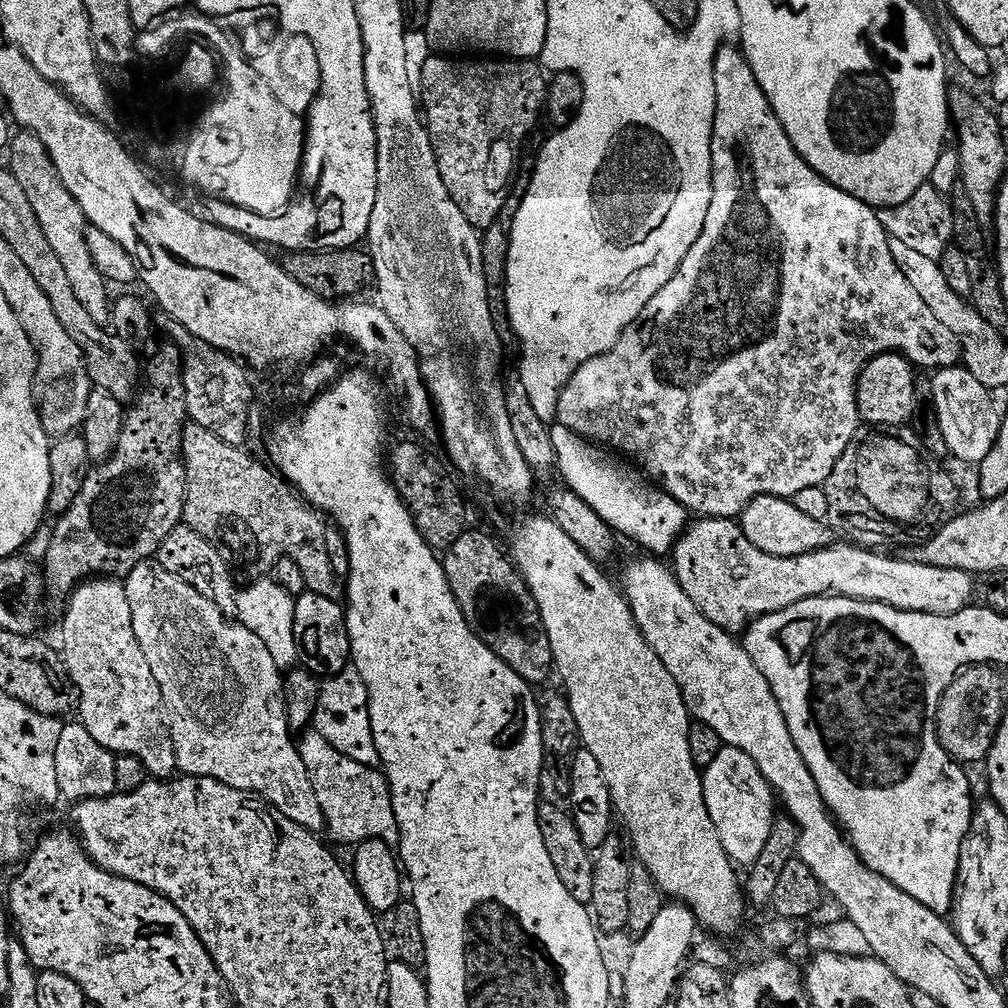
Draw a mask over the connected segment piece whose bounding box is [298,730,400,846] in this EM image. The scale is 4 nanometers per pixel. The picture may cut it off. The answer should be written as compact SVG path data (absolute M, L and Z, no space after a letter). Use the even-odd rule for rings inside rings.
M308 730L298 747L302 762L306 762L310 782L314 782L314 794L318 794L329 833L332 831L342 843L349 846L367 840L385 840L393 846L399 845L400 831L392 805L392 791L387 776L379 767L362 765L339 753L315 730Z

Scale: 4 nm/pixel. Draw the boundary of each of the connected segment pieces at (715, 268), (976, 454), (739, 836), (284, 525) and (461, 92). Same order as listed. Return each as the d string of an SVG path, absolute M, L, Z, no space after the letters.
M725 46L721 48L714 62L716 117L712 127L712 201L710 202L710 214L706 214L706 226L702 230L698 242L694 242L690 254L686 254L686 258L682 262L680 269L674 274L674 278L670 278L670 282L666 282L666 286L662 286L662 290L658 290L658 294L654 294L654 298L650 298L646 310L642 310L640 317L621 333L611 348L600 355L588 357L580 365L579 370L572 375L570 382L562 390L558 410L556 411L556 420L563 424L565 428L578 433L579 436L583 436L589 442L607 446L609 449L619 453L621 457L634 462L635 467L639 468L655 487L664 489L666 494L670 494L675 498L681 506L688 509L689 513L695 514L700 518L715 518L718 520L730 520L739 517L746 510L746 506L750 502L754 502L754 498L759 496L795 498L798 490L810 490L811 488L818 488L824 485L826 478L830 478L834 466L842 458L842 454L853 447L854 441L857 439L856 431L862 428L860 411L856 405L856 381L860 379L861 368L872 357L880 355L882 346L894 346L895 351L907 356L913 362L921 360L924 364L936 364L935 366L947 365L951 361L948 359L954 354L957 355L958 352L957 345L950 339L948 331L942 326L942 322L938 322L938 318L932 313L930 306L926 306L926 302L922 302L922 298L916 293L914 286L910 286L910 282L906 282L906 274L902 274L902 270L898 270L898 262L894 262L894 258L890 254L890 237L882 226L880 212L870 207L869 204L863 204L858 198L846 194L841 188L834 186L826 178L822 178L801 158L798 150L794 150L794 146L790 142L782 122L778 122L778 118L774 114L774 110L770 106L762 86L758 86L758 82L754 78L754 70L750 70L750 62L739 47L732 47Z
M941 367L933 375L933 405L937 422L940 423L942 435L946 438L946 446L953 457L979 462L986 458L986 454L990 454L994 442L1000 436L1002 413L996 409L990 389L982 386L982 382L978 382L978 378L974 378L974 374L970 374L968 368L952 367Z
M723 748L718 758L714 758L714 762L703 769L702 775L706 810L710 810L710 819L714 821L714 826L718 826L718 838L726 854L737 866L751 866L765 849L772 820L778 813L773 788L754 758L738 748Z
M189 422L184 425L182 455L186 466L186 498L183 523L189 524L192 527L189 529L195 535L215 544L222 558L233 569L260 572L263 568L264 571L272 569L274 562L281 556L294 558L298 570L302 570L302 578L306 578L309 592L337 602L343 601L346 584L328 553L330 528L329 525L324 525L325 517L311 504L307 504L283 476L273 471L267 463L264 465L262 461L247 456L244 450L243 447L218 438L218 434L214 434L214 430L210 430L205 424Z
M433 54L425 62L422 71L422 92L418 99L422 105L422 116L430 134L430 142L434 146L434 154L438 162L438 170L442 174L442 182L446 182L446 190L450 190L450 198L462 214L466 214L466 222L473 224L478 230L485 230L500 216L504 203L508 200L508 187L512 184L512 175L516 172L516 159L520 156L520 147L524 139L532 132L536 119L542 116L548 99L548 81L545 69L536 60L513 60L511 58L449 58L444 54Z

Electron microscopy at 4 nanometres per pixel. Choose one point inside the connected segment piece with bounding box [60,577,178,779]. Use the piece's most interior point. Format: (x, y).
(121, 704)

